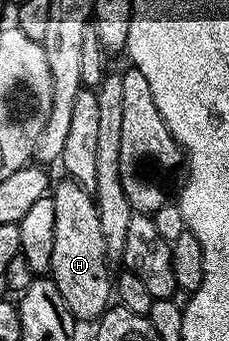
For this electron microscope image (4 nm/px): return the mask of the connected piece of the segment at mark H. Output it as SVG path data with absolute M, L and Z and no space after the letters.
M63 178L56 188L54 185L50 198L53 202L54 225L53 262L49 278L57 290L61 290L61 298L65 298L65 306L69 306L76 321L98 321L113 300L113 272L109 270L95 197L76 180Z

